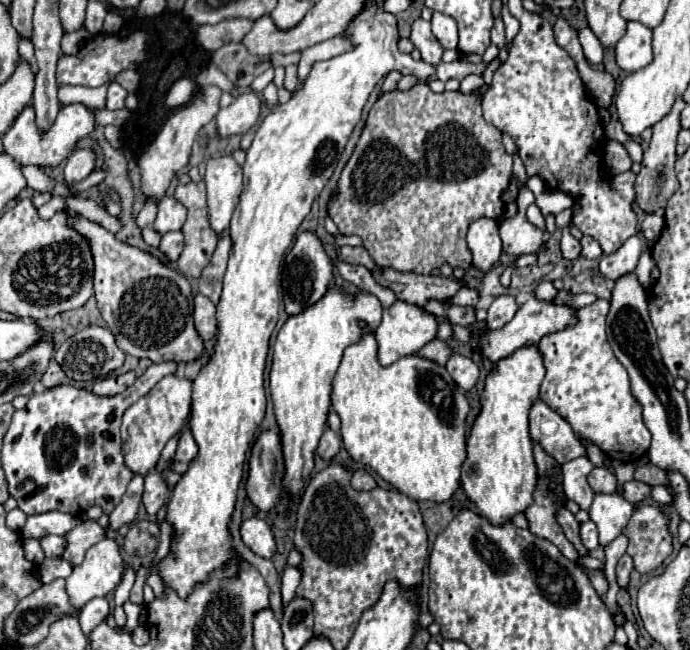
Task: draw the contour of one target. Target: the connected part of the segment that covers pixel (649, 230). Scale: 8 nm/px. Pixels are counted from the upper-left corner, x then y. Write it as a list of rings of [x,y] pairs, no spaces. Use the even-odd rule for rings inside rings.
[[[661,214],[645,216],[645,220],[641,222],[641,236],[645,240],[645,248],[651,248],[655,244],[655,240],[661,234],[661,228],[663,228],[663,216]]]

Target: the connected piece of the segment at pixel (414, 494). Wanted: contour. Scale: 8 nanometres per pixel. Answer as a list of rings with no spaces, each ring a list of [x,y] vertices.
[[[369,332],[361,338],[361,342],[345,350],[333,380],[331,406],[341,418],[341,438],[349,456],[355,462],[369,466],[393,488],[407,494],[415,502],[431,500],[437,504],[447,502],[457,492],[461,482],[461,464],[467,458],[465,428],[469,402],[443,366],[411,354],[385,368],[377,362],[377,342]]]

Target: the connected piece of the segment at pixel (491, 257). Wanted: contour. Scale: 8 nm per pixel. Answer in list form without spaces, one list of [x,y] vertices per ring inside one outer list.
[[[489,218],[475,220],[469,226],[467,244],[473,254],[473,266],[481,272],[489,272],[501,256],[501,238],[499,238],[499,224]]]

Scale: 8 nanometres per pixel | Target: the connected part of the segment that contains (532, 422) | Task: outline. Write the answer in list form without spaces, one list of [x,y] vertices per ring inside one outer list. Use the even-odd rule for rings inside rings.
[[[537,400],[529,412],[529,434],[559,464],[587,456],[585,446],[573,436],[567,420],[553,412],[543,400]]]

